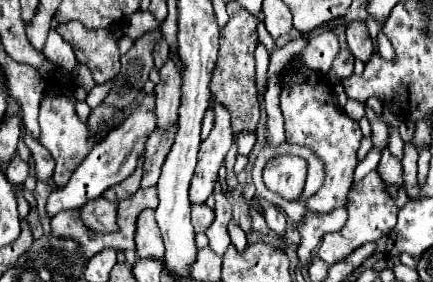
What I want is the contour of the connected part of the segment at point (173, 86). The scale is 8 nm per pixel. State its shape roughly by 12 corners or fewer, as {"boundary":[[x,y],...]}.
{"boundary":[[169,57],[159,69],[157,127],[177,121],[181,71]]}

